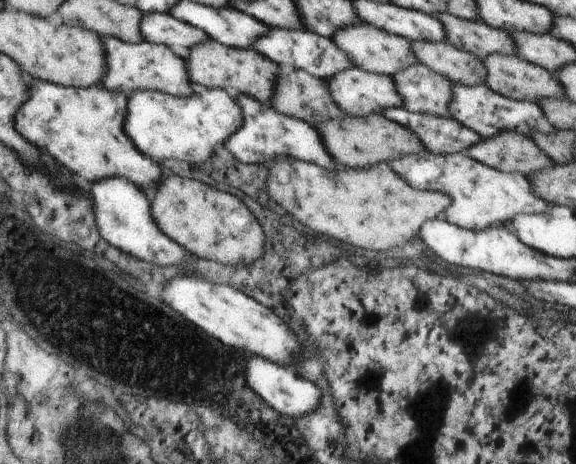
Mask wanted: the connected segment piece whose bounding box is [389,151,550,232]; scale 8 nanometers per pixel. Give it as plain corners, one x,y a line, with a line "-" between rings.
430,151
418,152
389,163
415,189
446,193
453,200
444,217
450,223
468,230
509,227
518,215
544,214
549,202
534,192
531,181
522,173
505,173
465,153
443,155

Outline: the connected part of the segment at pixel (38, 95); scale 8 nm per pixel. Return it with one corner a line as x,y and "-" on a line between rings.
46,80
32,82
34,96
18,115
17,128
32,144
60,162
86,184
102,182
104,176
128,176
140,186
154,186
162,178
162,168
136,148
126,129
130,97
124,92
102,86
76,88
52,84

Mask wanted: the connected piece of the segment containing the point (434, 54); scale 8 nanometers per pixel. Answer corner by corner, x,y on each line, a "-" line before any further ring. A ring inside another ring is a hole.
421,40
410,44
413,45
418,63
448,77
452,83
470,86
486,85
488,72
485,62
473,53
459,49
448,41

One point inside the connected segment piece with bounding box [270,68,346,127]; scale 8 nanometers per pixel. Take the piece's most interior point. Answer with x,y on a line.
300,95

